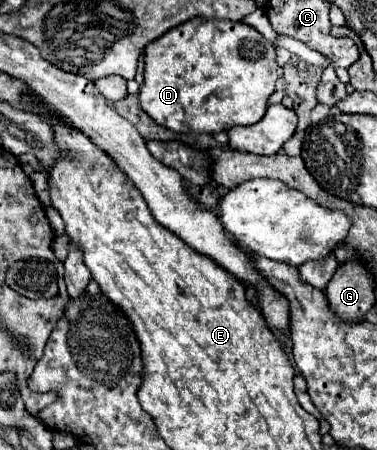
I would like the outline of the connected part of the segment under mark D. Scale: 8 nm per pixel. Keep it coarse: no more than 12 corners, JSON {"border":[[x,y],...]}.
{"border":[[193,18],[145,48],[139,106],[173,132],[255,124],[275,48]]}

